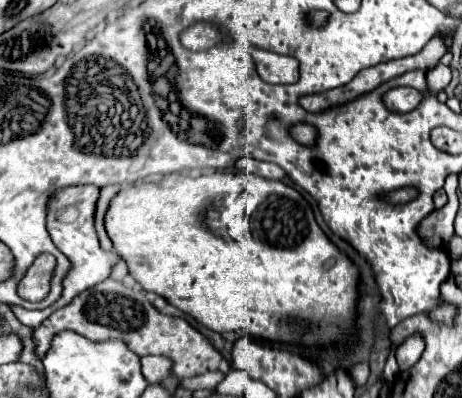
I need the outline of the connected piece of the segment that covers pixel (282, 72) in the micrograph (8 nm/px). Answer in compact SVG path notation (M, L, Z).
M251 48L257 64L257 72L265 82L271 84L293 84L299 80L299 62L291 56L273 54L267 50Z

